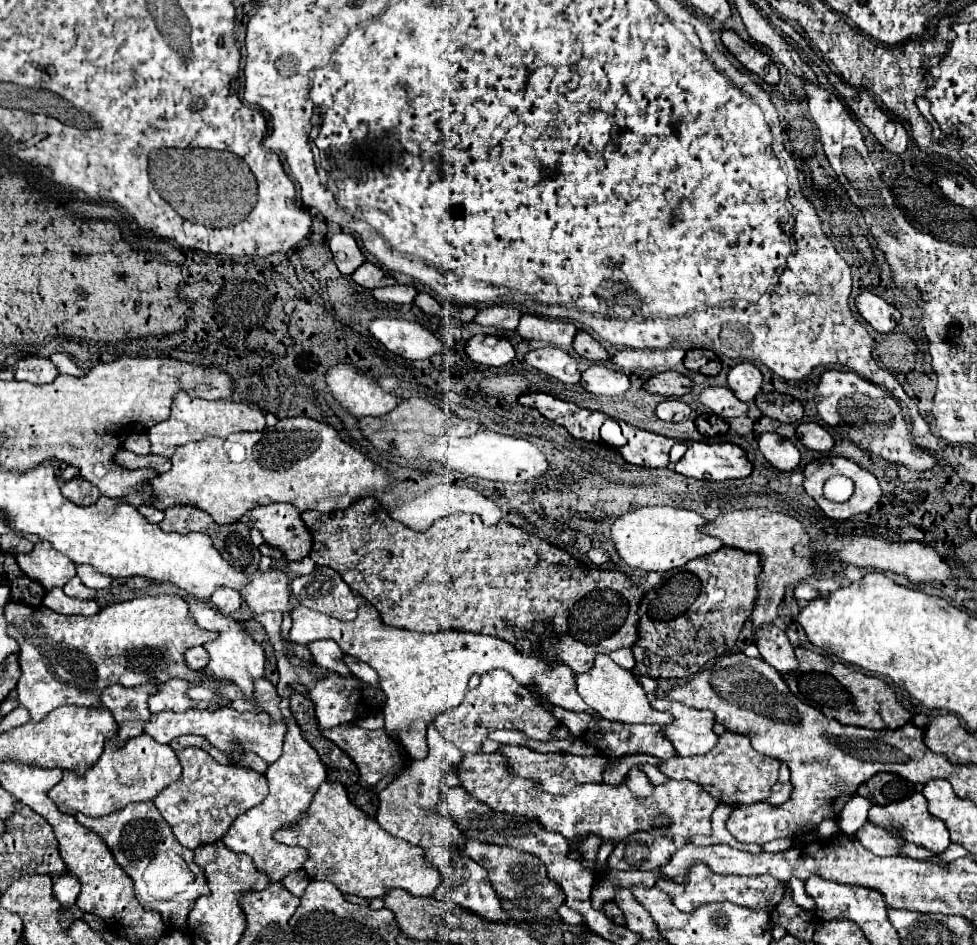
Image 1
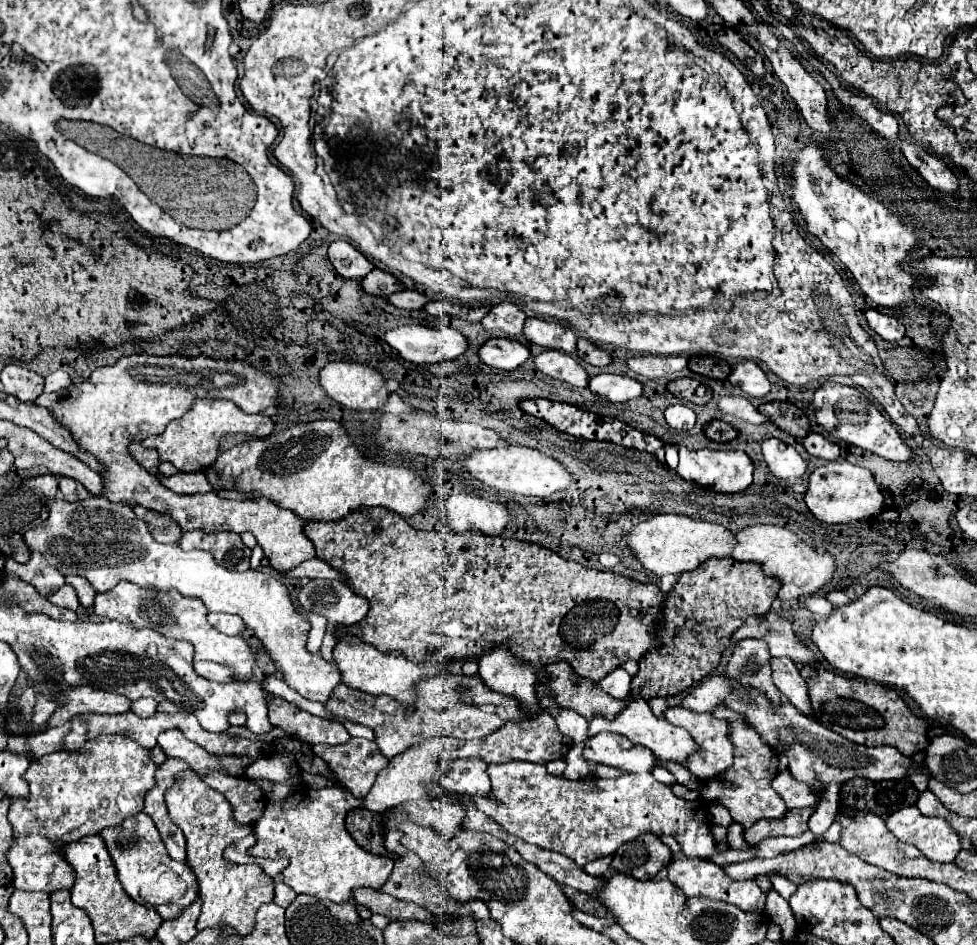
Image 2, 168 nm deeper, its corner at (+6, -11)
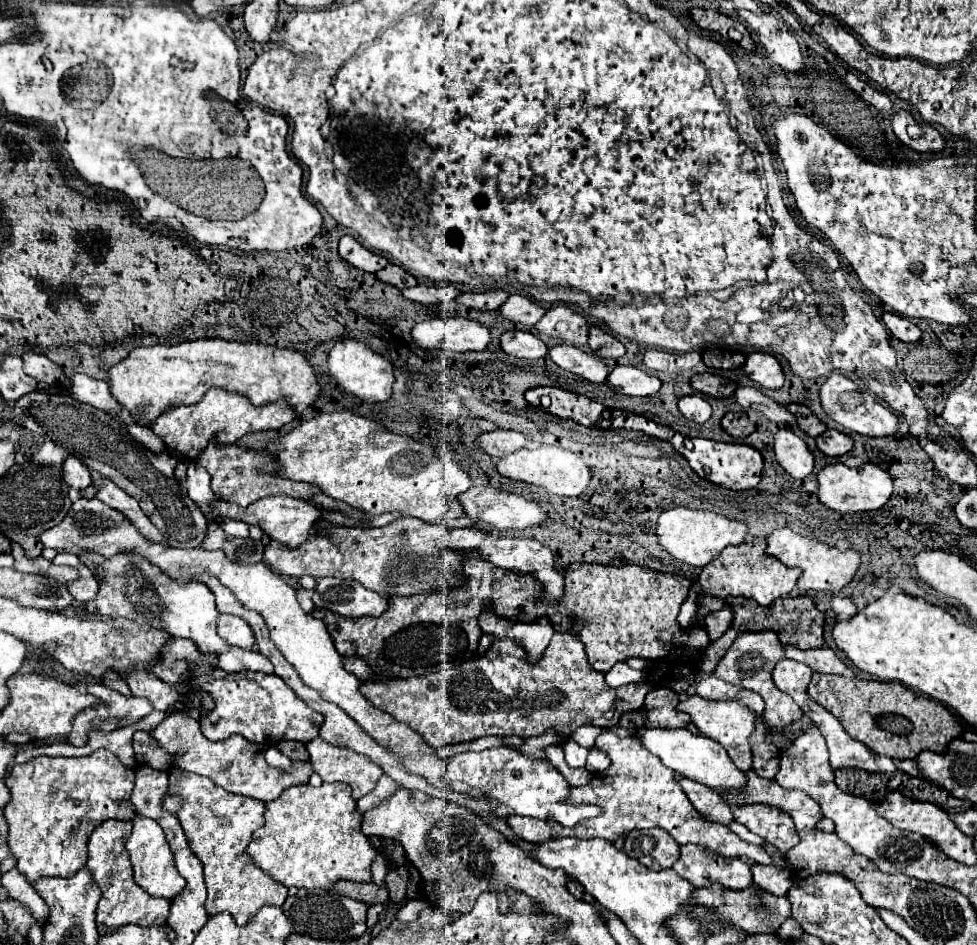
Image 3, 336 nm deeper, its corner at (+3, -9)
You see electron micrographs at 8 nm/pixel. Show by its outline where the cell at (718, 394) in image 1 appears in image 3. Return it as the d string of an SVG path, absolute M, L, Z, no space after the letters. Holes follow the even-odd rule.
M738 387L734 397L736 397L736 403L740 405L740 409L746 413L764 415L766 419L776 421L776 423L788 423L794 419L786 407L778 405L774 399L766 397L762 391L758 391L754 387Z

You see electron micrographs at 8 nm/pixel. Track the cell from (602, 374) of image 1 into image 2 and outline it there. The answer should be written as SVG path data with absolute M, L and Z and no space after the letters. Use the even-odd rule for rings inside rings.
M609 373L591 377L589 389L601 399L607 399L613 403L625 403L643 393L643 385L637 379L631 379L627 375L609 375Z

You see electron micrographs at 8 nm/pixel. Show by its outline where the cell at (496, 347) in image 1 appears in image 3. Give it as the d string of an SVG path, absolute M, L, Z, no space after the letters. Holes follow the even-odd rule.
M506 331L500 339L500 349L520 359L540 359L548 353L546 343L528 331Z

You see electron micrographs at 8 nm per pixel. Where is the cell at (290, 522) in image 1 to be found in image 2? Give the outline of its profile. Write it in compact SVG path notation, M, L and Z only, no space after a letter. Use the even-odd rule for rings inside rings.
M129 355L121 357L115 365L99 367L85 383L73 383L57 393L43 393L37 397L37 405L49 409L59 423L69 427L75 441L83 451L93 453L99 463L107 465L107 473L101 475L105 483L105 497L115 503L143 505L153 511L169 513L183 531L251 531L257 543L263 547L265 557L277 571L289 571L299 563L315 557L313 543L303 535L305 519L299 519L289 509L279 507L275 501L261 497L249 501L229 501L217 493L177 495L163 487L153 475L149 475L135 459L129 459L129 443L141 443L147 435L159 435L167 423L179 419L191 403L199 397L229 399L245 413L263 413L267 407L277 405L277 397L283 383L267 371L259 371L243 361L211 359L205 355Z

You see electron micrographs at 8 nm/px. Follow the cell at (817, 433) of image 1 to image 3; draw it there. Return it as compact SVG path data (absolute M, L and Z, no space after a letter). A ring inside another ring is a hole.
M826 429L822 435L816 437L816 447L828 457L842 457L852 451L852 439L836 429Z

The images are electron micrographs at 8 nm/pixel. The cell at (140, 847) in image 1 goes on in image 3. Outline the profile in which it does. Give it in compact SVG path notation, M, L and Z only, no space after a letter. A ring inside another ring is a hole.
M136 815L132 819L132 831L124 843L126 843L126 851L130 855L130 863L134 869L136 885L140 885L148 895L164 897L168 901L172 901L178 893L182 893L186 881L178 873L176 863L174 863L174 855L170 853L170 847L166 845L166 837L162 833L162 827L154 819Z

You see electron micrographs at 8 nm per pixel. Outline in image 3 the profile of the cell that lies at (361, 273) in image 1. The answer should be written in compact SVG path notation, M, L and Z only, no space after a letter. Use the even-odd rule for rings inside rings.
M386 265L382 271L376 273L376 279L382 281L382 283L388 283L388 285L394 285L398 289L416 285L416 279L410 273L406 273L402 267L398 267L398 265Z

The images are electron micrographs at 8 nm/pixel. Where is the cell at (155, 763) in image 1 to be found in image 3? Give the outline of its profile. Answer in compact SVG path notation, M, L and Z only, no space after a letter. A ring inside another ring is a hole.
M98 749L86 757L36 757L28 763L16 765L8 777L6 785L12 793L10 803L4 807L4 817L8 821L8 847L14 855L16 869L34 885L42 877L72 877L86 863L86 843L90 833L102 825L102 821L118 819L130 821L136 817L136 809L130 803L130 793L136 779L136 767L126 767L120 759L108 751Z

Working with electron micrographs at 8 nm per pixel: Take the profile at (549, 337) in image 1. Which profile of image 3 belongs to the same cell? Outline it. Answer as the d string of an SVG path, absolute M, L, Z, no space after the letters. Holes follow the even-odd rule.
M566 305L552 307L536 323L536 331L552 339L562 339L570 345L584 347L588 343L588 321Z

